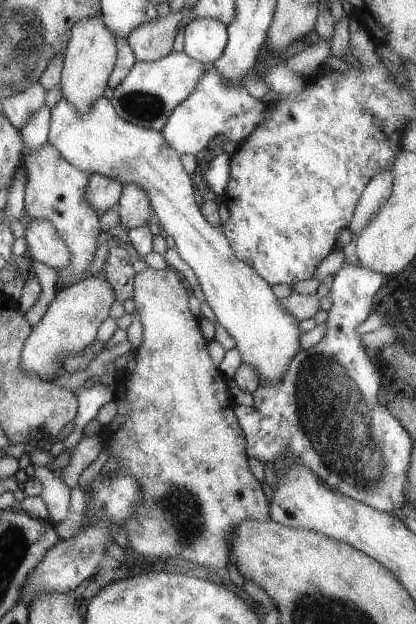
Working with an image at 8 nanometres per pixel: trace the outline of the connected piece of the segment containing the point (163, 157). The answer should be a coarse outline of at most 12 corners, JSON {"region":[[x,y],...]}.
{"region":[[62,95],[48,143],[134,183],[176,241],[259,385],[280,381],[298,319],[206,220],[180,153],[98,97]]}

